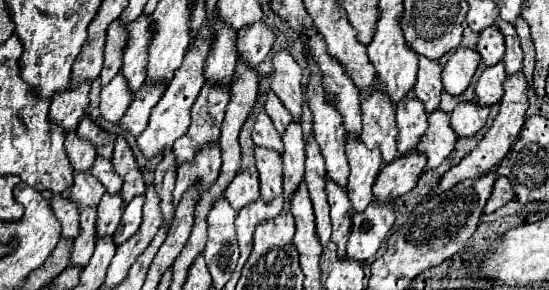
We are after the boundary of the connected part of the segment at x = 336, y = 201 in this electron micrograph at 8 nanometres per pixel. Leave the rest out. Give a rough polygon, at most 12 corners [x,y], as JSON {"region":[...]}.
{"region":[[326,182],[332,242],[344,258],[352,204],[342,186]]}

